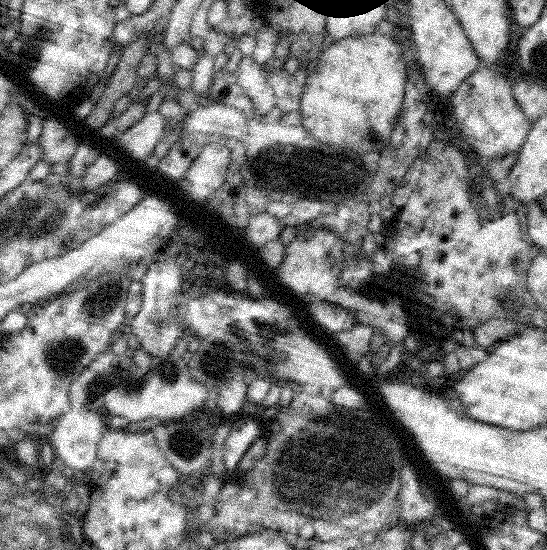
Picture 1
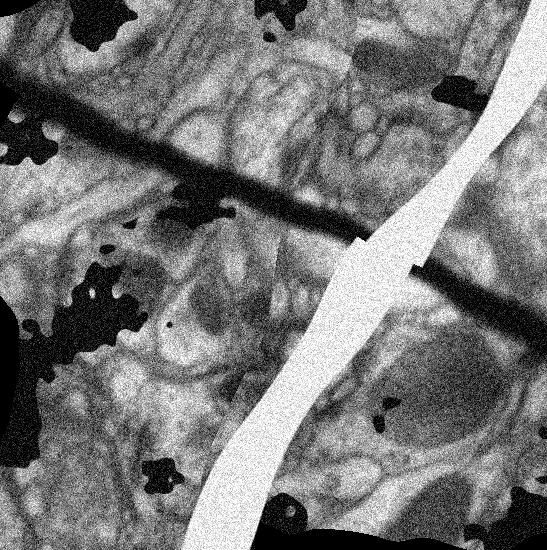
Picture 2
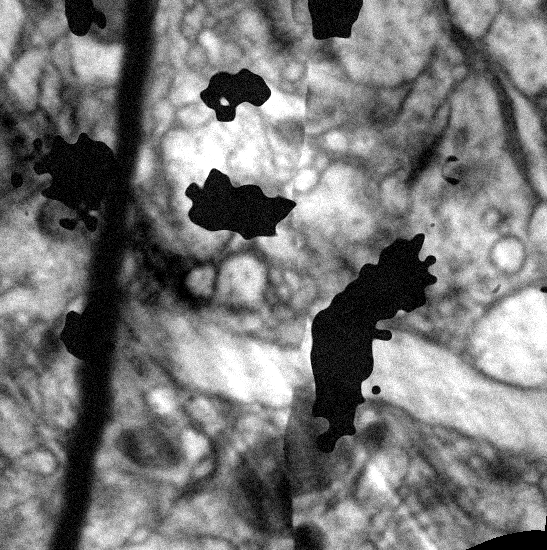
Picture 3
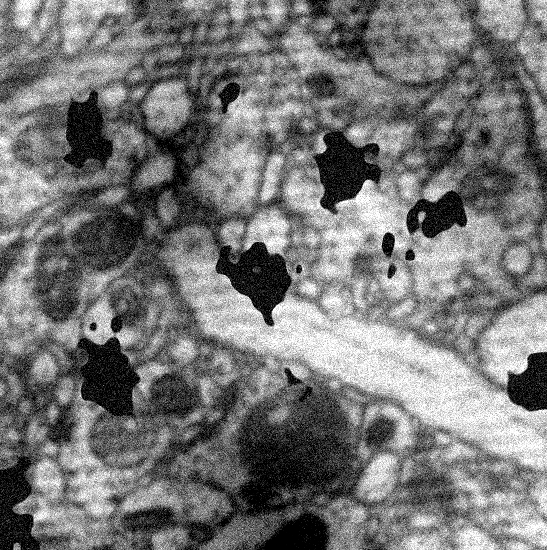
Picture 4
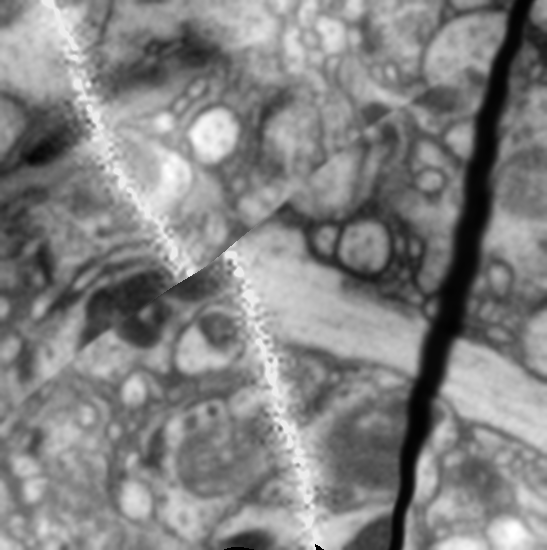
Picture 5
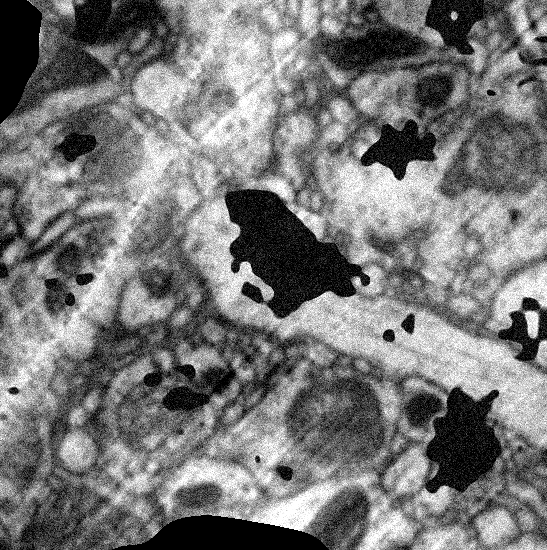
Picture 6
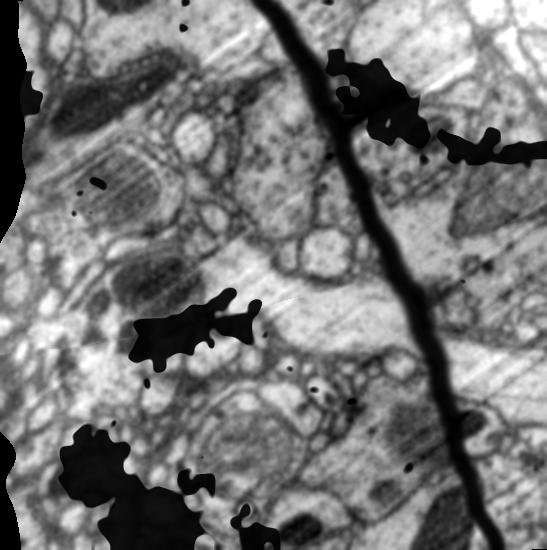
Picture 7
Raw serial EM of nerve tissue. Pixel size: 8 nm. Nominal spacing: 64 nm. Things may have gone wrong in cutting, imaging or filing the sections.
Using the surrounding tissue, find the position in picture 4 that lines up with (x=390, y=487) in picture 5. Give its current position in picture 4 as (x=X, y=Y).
(x=307, y=484)

